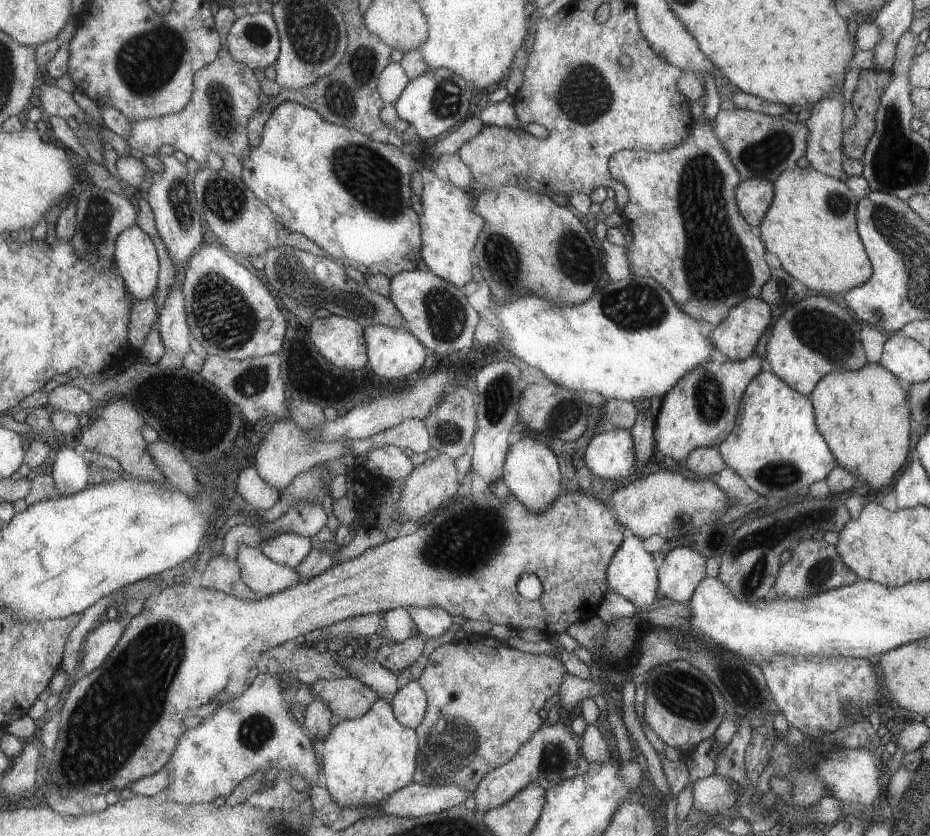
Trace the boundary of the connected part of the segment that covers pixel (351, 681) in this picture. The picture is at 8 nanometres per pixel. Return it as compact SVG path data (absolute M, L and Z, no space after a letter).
M351 676L312 682L310 691L314 699L322 700L329 707L331 714L342 720L363 716L379 698L372 688Z

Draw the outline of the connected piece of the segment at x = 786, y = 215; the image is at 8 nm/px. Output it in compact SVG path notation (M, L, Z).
M808 166L784 170L777 175L773 185L773 204L766 210L762 224L757 227L757 232L766 243L767 252L775 254L783 270L821 295L828 292L841 294L869 280L873 267L870 265L862 239L859 238L858 230L855 230L857 198L851 194L851 190L843 184L843 181Z

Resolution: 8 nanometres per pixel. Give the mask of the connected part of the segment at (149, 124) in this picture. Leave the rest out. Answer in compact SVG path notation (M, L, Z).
M218 6L216 8L215 26L221 35L221 48L218 50L217 56L194 74L194 92L191 93L189 102L178 113L170 114L166 117L132 119L130 121L131 133L125 136L125 139L131 148L139 150L144 155L154 155L161 146L171 146L173 150L182 152L188 159L191 158L191 160L202 166L205 164L209 152L217 154L222 160L227 155L234 156L240 160L250 151L248 126L251 115L260 105L257 99L257 95L260 93L259 81L250 68L235 62L226 48L227 33L230 32L231 25L236 21L233 10L229 6Z

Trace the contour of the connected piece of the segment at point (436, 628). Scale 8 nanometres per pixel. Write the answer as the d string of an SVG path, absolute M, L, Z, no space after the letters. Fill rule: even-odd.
M405 607L414 624L415 633L422 638L441 636L452 624L451 615L441 607Z

